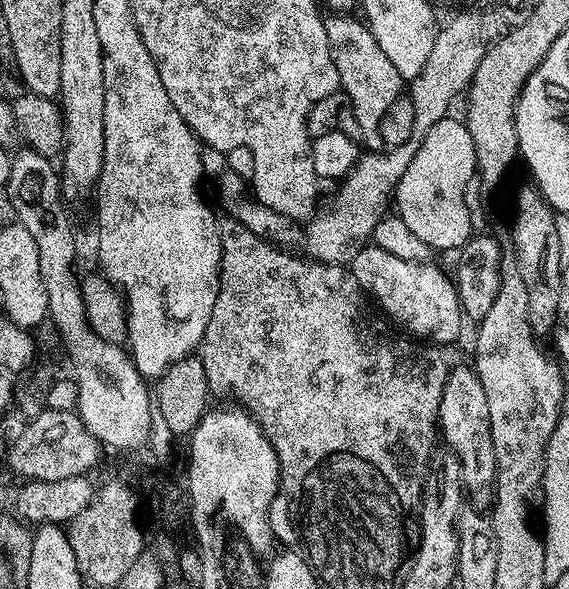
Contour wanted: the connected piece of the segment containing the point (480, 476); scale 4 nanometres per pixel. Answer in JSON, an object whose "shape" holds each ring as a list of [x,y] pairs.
{"shape":[[[469,366],[458,367],[449,372],[438,406],[437,426],[446,438],[445,446],[453,451],[462,466],[462,482],[474,491],[489,492],[497,477],[496,453],[490,440],[488,421],[488,396],[480,385],[478,372]]]}

